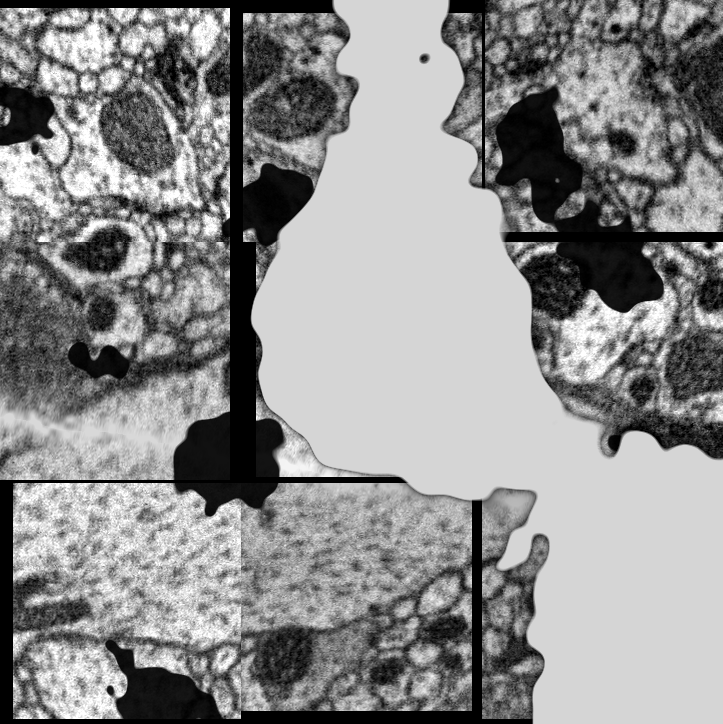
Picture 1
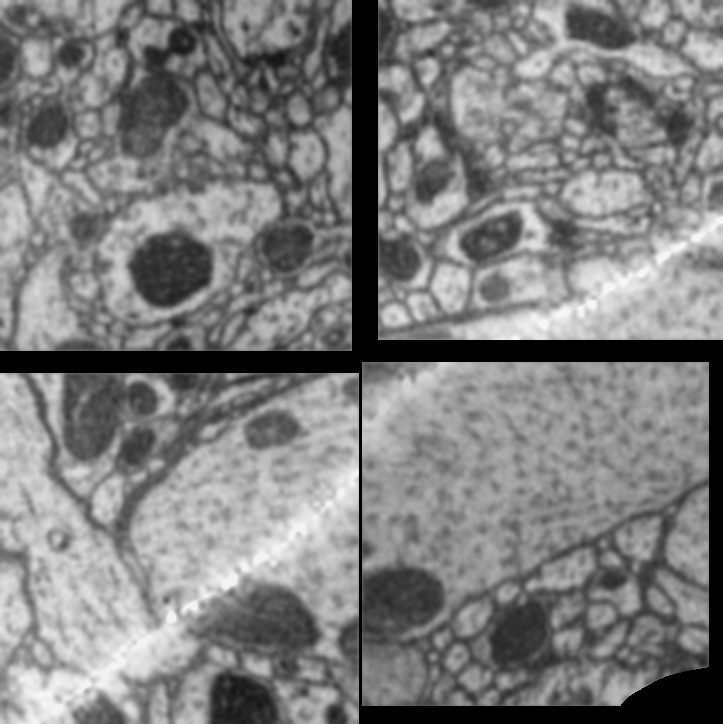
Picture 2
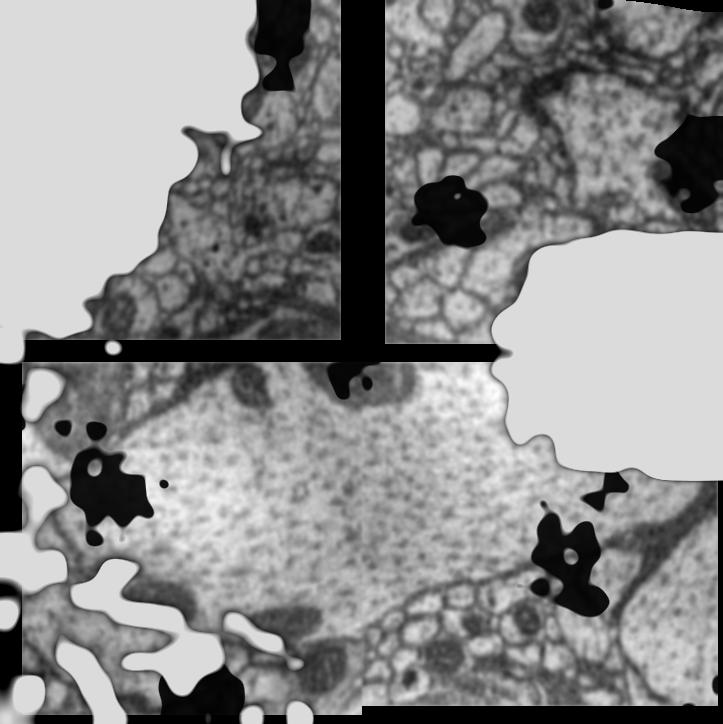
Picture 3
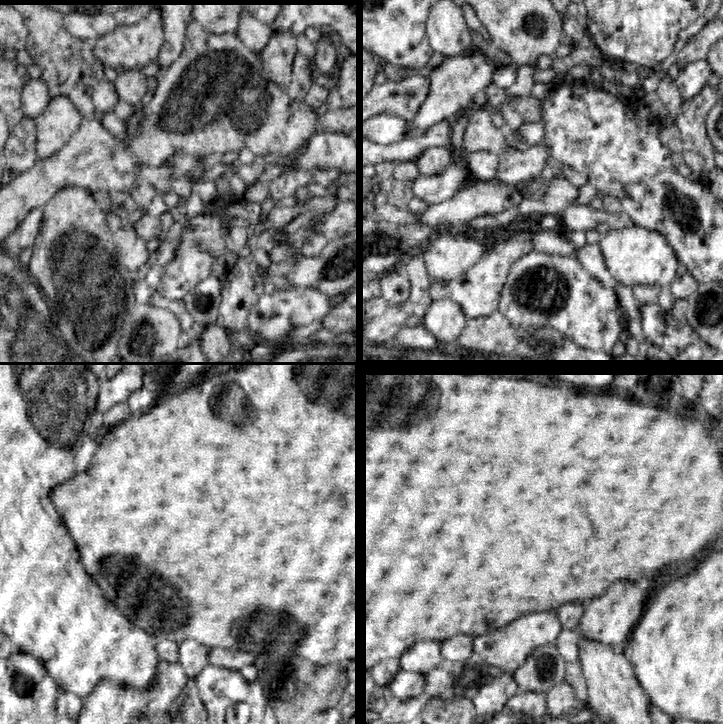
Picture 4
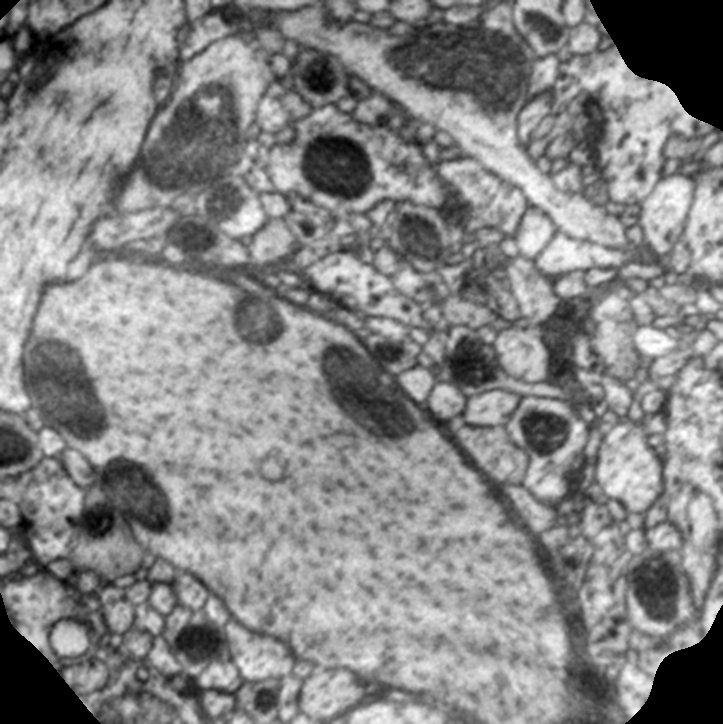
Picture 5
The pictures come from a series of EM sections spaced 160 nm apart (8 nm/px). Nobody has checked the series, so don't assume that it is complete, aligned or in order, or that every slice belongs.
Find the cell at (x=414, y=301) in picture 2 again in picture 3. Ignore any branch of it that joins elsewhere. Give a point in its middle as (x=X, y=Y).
(x=460, y=310)

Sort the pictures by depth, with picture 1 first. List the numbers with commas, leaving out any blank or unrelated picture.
1, 3, 4, 5, 2

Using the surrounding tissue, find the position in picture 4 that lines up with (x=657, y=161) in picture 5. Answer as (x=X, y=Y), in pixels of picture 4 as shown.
(x=413, y=12)

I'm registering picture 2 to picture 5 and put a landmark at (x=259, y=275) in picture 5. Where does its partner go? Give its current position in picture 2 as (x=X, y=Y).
(x=210, y=409)

